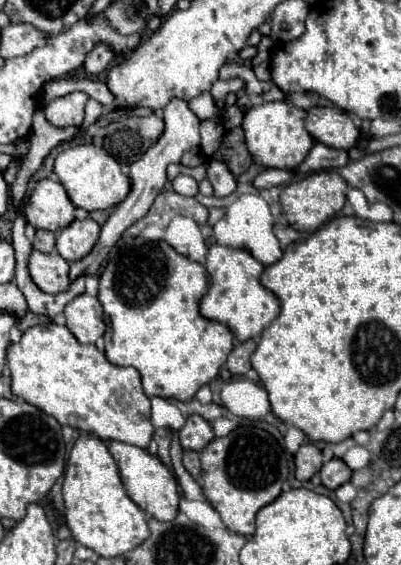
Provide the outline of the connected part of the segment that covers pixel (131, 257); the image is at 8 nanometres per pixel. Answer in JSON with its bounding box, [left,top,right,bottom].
[99,239,233,401]

